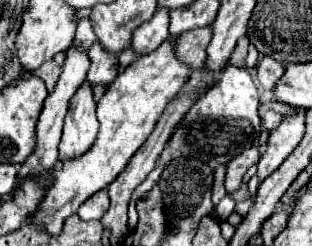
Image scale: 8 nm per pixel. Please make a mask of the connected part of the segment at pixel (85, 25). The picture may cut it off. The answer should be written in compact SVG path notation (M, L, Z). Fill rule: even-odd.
M88 17L77 19L77 30L72 46L79 46L83 50L88 50L96 40L90 19Z

